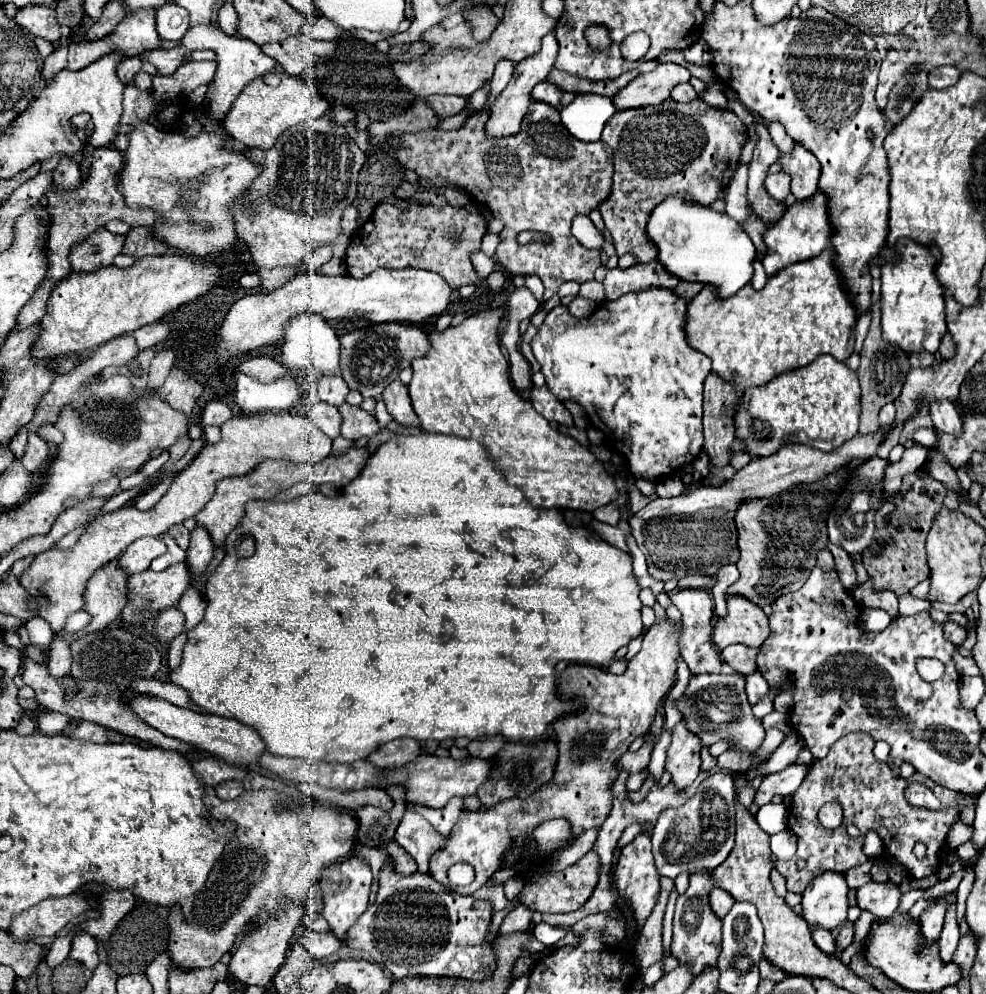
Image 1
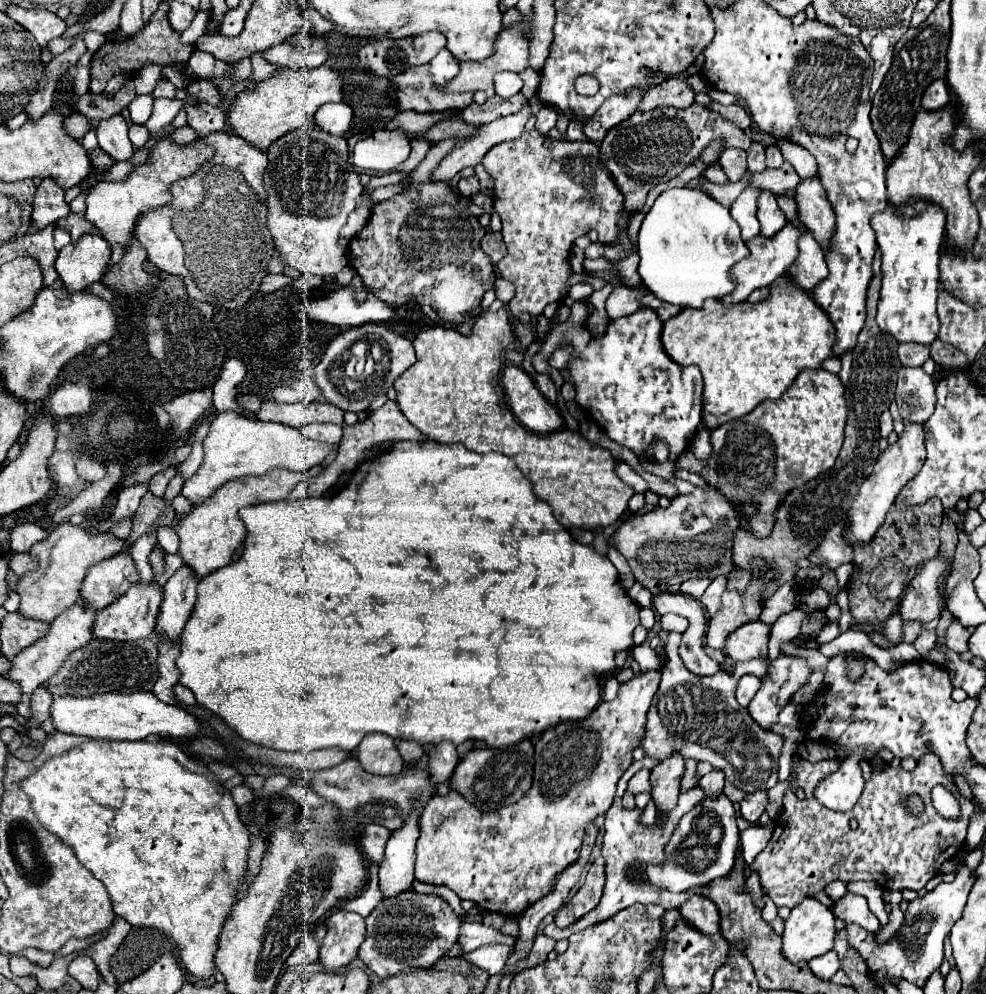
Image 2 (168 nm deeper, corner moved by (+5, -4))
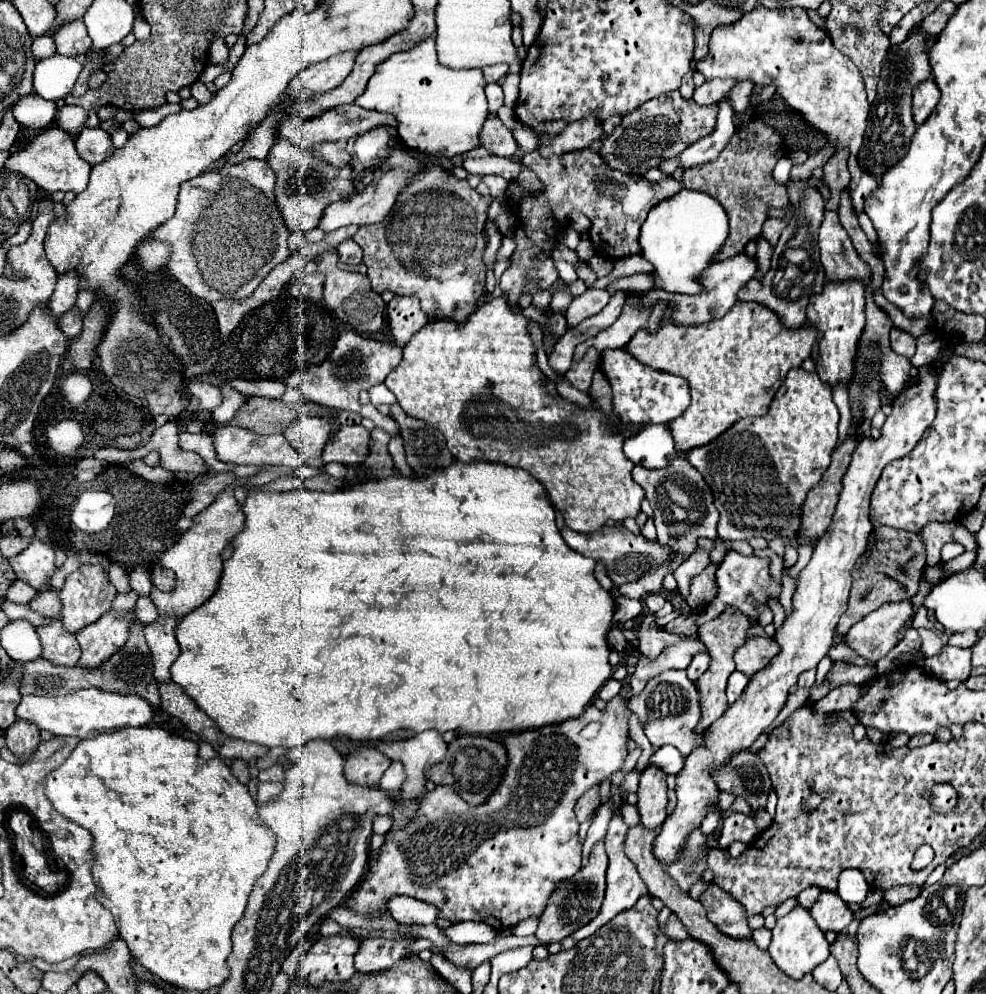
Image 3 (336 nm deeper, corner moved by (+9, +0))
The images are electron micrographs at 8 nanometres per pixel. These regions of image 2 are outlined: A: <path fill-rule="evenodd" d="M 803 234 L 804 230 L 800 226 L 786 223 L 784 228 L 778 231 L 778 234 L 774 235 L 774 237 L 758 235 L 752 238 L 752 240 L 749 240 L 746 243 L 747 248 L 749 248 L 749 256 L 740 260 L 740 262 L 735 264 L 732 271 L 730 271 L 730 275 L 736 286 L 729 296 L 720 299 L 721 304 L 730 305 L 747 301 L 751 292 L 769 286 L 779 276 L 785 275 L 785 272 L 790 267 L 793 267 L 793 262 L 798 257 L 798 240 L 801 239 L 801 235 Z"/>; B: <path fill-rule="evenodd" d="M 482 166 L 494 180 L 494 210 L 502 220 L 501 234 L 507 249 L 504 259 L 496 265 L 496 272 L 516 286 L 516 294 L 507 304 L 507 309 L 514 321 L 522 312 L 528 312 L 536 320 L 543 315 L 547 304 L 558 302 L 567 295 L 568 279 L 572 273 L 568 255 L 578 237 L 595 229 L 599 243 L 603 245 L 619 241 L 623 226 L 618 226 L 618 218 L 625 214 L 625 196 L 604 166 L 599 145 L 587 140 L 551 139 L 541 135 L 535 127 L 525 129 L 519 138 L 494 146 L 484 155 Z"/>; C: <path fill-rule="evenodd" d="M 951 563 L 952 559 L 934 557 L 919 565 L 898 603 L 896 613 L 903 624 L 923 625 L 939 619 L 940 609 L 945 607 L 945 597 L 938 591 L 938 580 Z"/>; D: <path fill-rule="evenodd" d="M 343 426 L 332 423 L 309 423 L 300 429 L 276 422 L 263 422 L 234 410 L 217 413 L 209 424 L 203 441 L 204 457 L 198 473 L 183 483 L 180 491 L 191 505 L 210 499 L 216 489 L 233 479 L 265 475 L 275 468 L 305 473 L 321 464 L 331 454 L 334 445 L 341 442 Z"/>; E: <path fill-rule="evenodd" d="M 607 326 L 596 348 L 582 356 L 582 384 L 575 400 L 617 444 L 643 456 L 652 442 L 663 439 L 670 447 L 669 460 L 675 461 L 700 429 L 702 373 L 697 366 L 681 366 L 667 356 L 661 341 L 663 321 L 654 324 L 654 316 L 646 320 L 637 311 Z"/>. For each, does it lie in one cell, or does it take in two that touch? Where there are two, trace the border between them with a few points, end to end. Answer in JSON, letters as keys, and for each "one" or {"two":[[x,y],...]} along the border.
{"A":"one","B":"one","C":"one","D":{"two":[[300,429],[309,439],[317,439],[333,445]]},"E":"one"}

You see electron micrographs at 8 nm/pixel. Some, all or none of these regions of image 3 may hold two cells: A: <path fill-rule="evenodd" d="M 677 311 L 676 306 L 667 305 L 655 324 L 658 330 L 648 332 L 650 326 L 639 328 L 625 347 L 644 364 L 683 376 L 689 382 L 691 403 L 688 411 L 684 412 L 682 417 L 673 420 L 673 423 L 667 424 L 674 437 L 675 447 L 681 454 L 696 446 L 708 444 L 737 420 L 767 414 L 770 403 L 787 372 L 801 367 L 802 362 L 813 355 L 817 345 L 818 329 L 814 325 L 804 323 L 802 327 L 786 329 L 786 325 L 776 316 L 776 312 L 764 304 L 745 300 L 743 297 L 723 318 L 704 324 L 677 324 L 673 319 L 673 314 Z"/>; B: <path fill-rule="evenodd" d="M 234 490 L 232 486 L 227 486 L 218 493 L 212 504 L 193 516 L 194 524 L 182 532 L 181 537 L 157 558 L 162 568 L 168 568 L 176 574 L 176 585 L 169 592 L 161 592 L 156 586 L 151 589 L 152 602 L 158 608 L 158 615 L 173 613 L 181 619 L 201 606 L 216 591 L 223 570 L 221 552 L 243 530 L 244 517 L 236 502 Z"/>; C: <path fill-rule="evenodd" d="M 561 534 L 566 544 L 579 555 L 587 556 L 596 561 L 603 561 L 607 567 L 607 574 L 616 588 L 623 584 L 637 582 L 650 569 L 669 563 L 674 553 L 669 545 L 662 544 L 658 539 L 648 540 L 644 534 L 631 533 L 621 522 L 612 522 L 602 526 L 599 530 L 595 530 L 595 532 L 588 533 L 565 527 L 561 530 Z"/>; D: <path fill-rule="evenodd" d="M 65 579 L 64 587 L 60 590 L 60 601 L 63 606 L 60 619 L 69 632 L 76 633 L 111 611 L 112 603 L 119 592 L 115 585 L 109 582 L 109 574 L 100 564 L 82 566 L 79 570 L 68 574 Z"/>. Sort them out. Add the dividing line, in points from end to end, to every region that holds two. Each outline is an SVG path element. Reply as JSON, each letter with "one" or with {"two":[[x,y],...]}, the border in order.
{"A":"one","B":"one","C":"one","D":"one"}

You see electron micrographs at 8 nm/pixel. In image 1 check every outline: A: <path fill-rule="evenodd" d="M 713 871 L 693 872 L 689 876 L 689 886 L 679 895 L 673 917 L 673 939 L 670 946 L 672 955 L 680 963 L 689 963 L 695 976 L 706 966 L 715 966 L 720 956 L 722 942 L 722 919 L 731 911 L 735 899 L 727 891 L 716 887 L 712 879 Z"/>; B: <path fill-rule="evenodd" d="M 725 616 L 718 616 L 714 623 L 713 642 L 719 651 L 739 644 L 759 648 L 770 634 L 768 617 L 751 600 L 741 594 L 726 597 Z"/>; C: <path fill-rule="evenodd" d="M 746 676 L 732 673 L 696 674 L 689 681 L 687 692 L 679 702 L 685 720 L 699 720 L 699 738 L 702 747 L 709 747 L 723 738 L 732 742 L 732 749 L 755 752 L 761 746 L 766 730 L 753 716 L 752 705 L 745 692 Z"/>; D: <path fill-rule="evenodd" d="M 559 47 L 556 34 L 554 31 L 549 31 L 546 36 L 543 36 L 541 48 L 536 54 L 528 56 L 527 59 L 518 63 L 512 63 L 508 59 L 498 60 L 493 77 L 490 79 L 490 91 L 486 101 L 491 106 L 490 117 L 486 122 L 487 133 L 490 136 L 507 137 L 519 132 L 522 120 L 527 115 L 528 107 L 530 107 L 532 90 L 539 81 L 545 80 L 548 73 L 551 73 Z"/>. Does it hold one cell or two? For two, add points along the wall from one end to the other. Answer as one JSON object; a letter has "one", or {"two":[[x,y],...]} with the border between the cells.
{"A":{"two":[[715,887],[710,890],[710,908],[721,919]]},"B":"one","C":"one","D":{"two":[[515,63],[510,80],[494,99],[492,105]]}}

